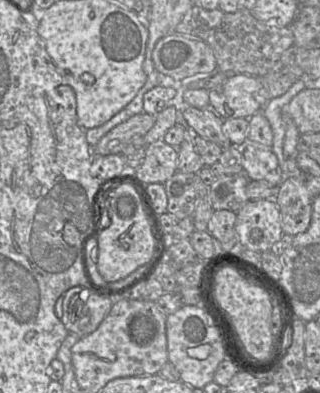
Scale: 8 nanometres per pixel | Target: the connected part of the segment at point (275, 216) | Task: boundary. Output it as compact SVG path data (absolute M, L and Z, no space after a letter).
M274 198L249 200L236 212L235 230L241 247L256 252L270 251L284 234Z

